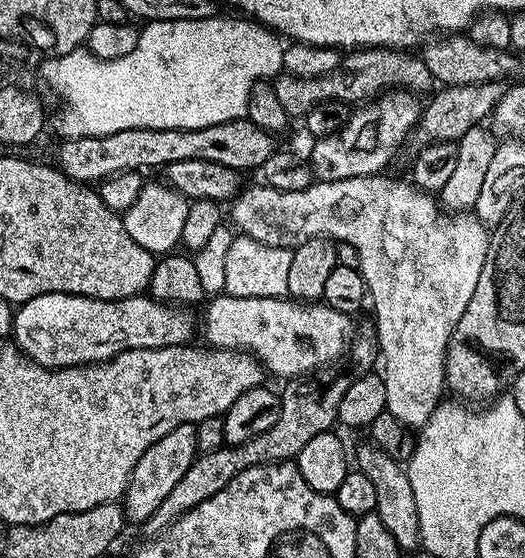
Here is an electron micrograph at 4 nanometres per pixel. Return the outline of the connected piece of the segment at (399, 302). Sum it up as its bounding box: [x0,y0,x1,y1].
[227,174,491,430]

